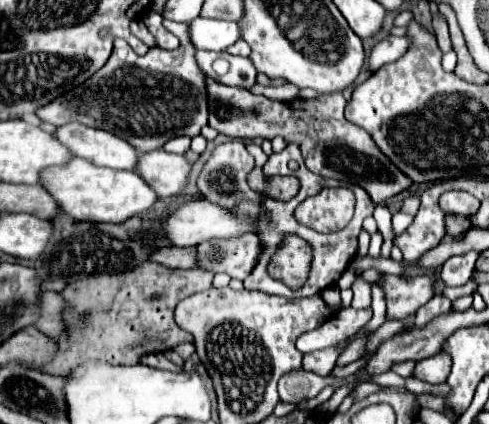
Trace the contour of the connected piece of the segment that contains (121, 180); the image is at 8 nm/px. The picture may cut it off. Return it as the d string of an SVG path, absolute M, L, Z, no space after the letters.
M74 158L72 164L66 164L64 168L48 168L48 172L44 172L42 186L58 204L62 204L62 210L68 216L88 222L122 224L132 216L144 214L160 200L160 196L136 172L96 166L84 158Z

